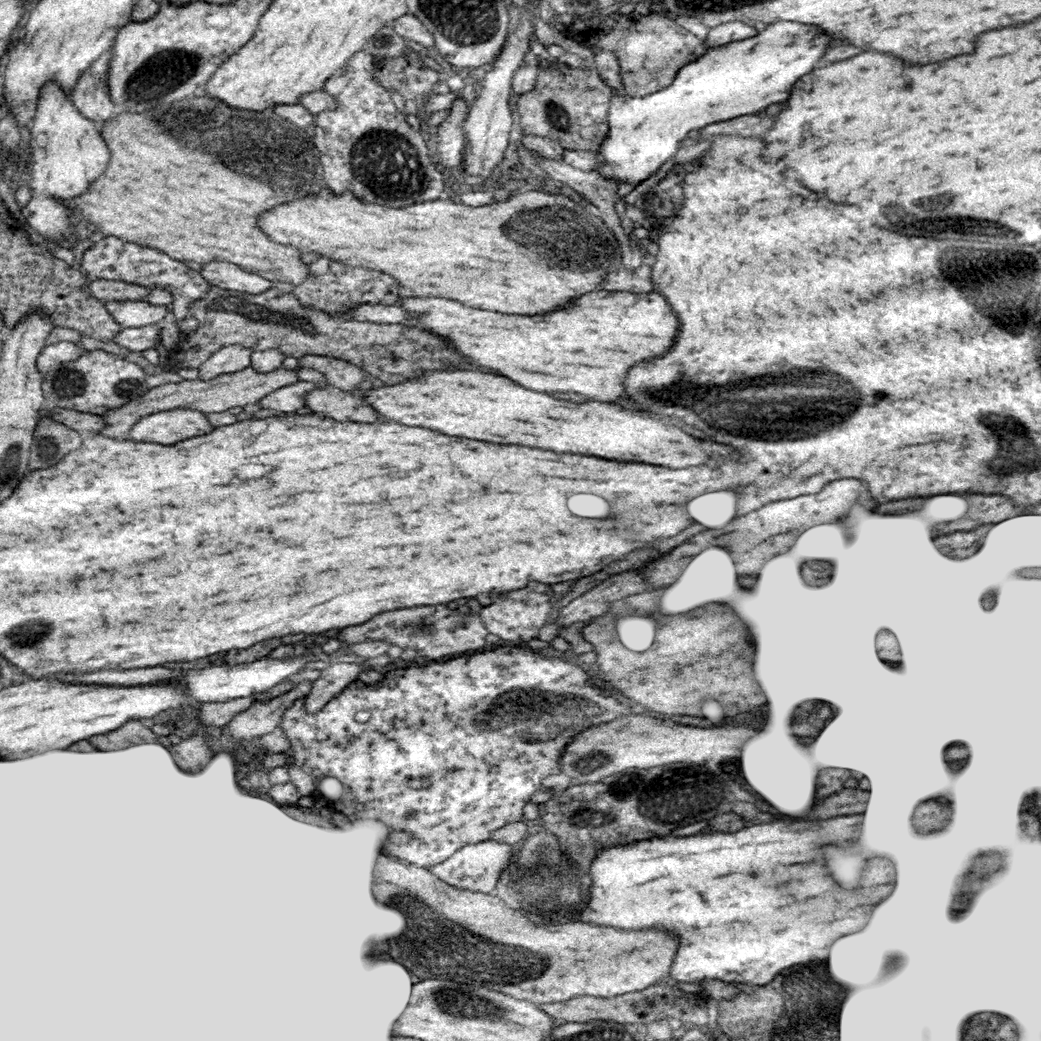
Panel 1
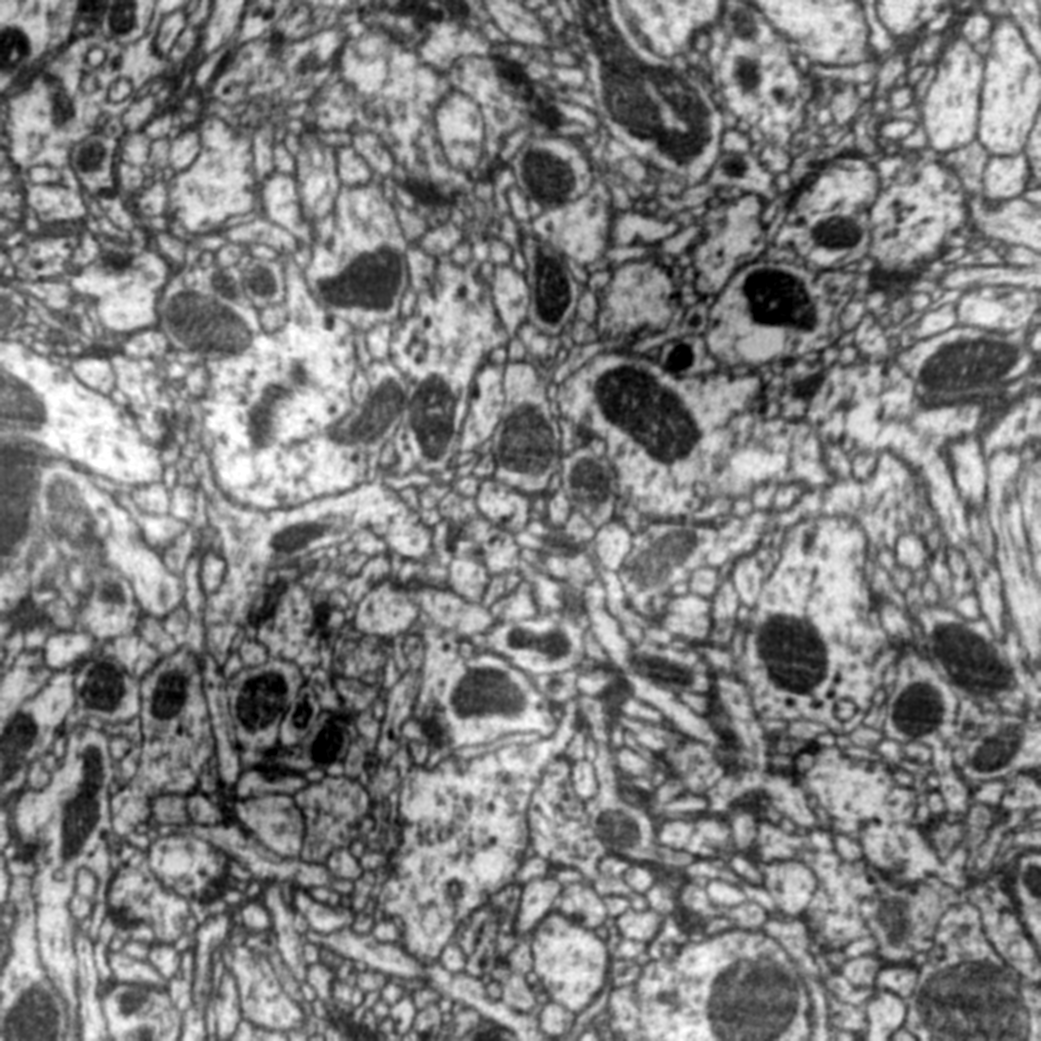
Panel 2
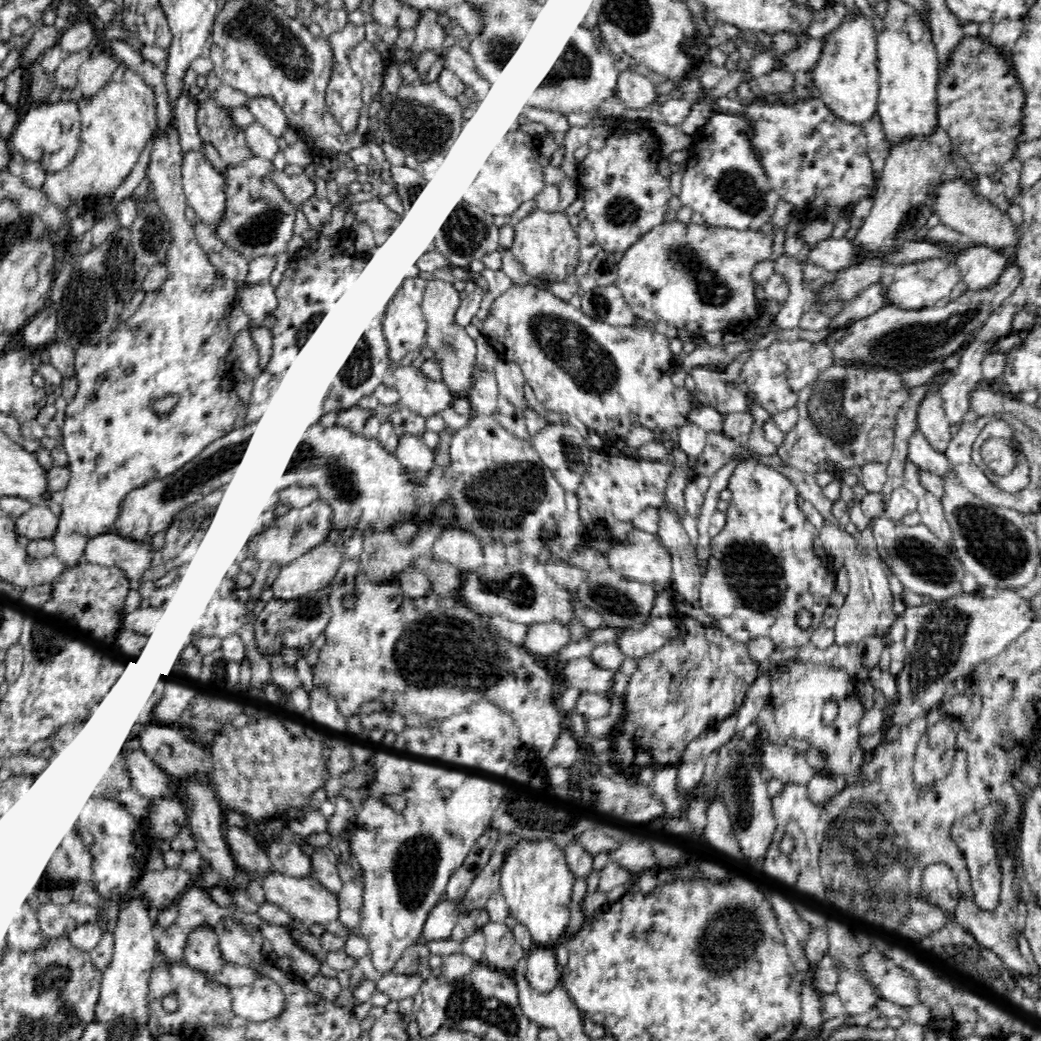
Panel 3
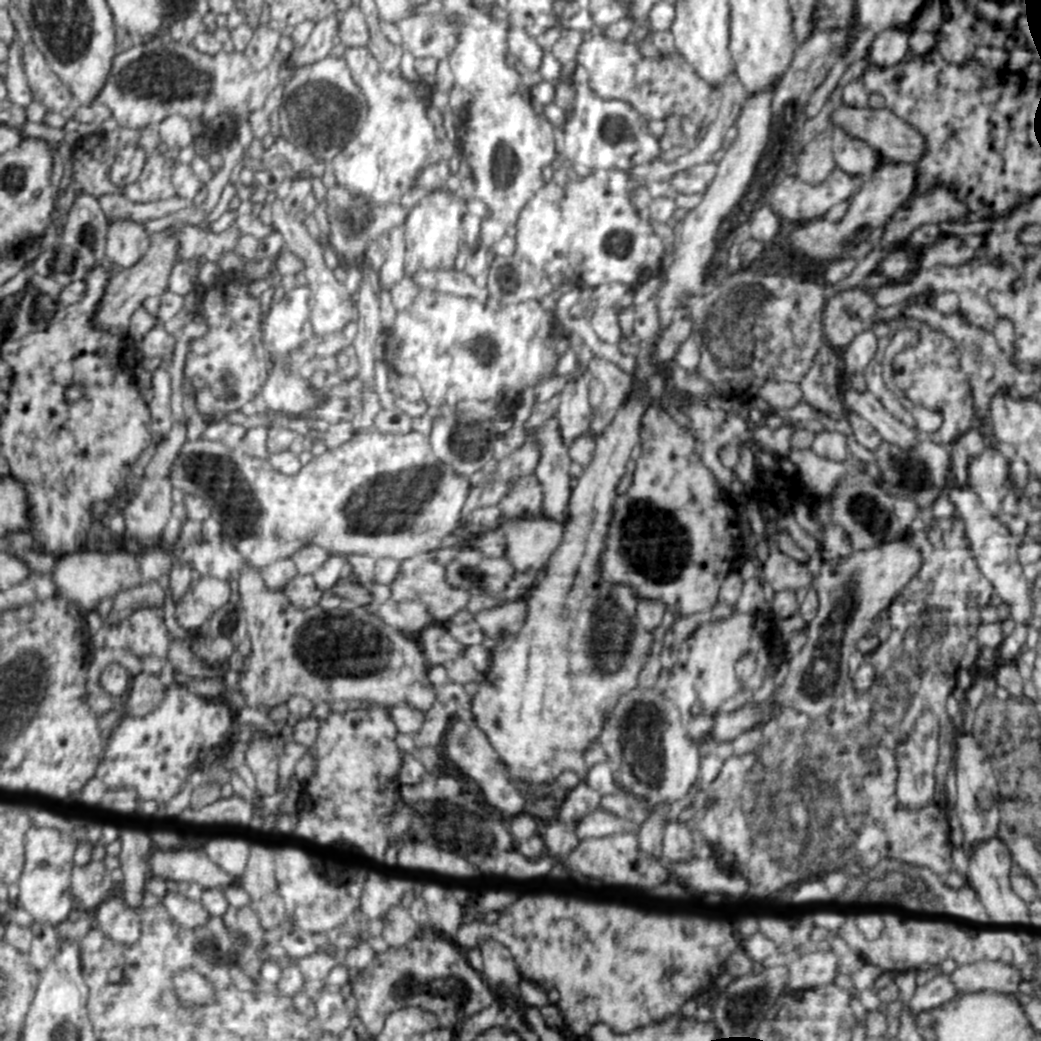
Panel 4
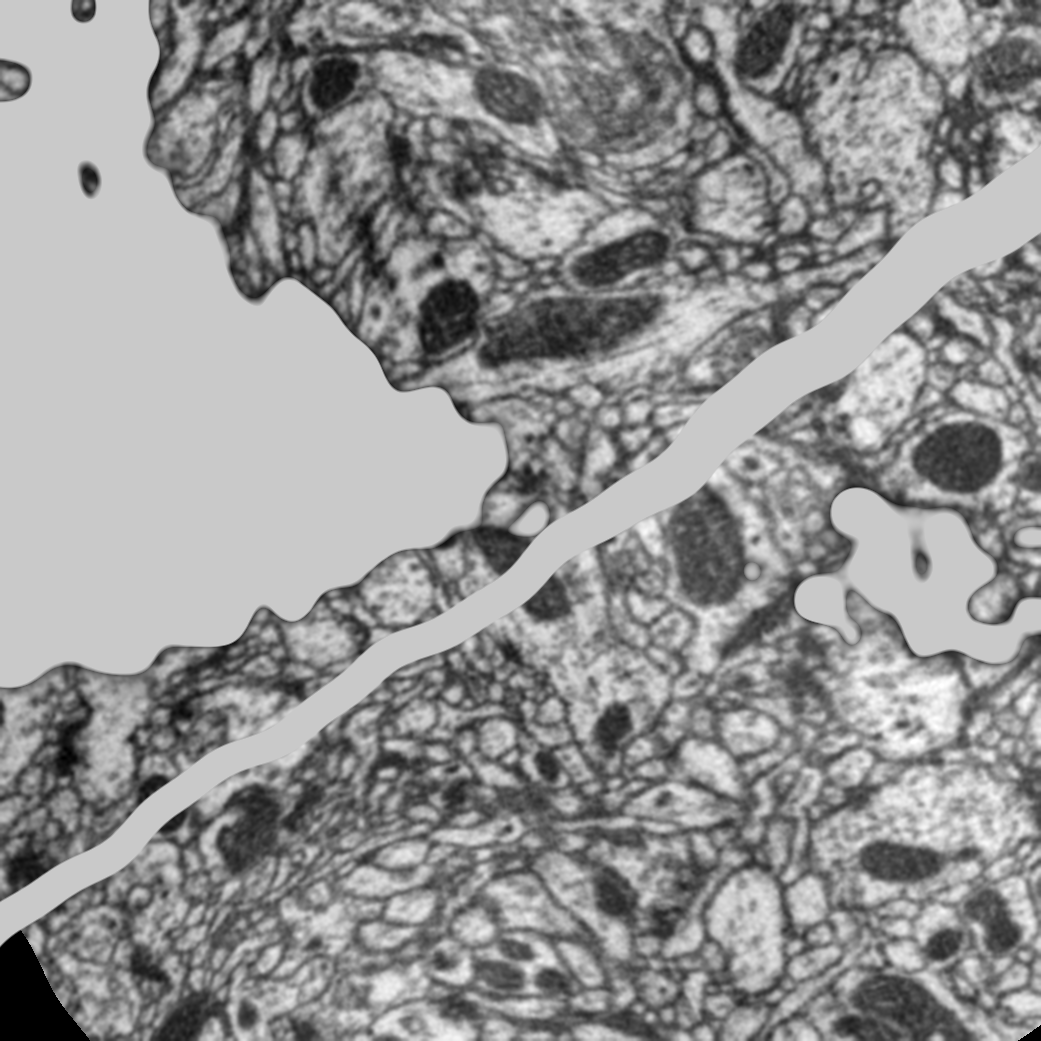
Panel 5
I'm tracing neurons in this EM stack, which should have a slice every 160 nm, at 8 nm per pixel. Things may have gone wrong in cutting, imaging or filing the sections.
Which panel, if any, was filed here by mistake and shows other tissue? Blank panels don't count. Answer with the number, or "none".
1

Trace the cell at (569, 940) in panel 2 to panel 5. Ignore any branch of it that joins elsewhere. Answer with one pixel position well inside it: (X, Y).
(886, 371)

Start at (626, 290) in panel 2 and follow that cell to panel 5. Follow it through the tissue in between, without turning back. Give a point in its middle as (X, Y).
(316, 634)

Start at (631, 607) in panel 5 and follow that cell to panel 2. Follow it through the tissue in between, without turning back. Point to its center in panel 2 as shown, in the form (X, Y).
(519, 606)

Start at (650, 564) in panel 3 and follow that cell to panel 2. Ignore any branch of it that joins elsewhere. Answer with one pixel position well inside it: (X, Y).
(690, 617)

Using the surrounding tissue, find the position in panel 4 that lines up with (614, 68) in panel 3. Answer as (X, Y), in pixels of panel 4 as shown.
(483, 14)

